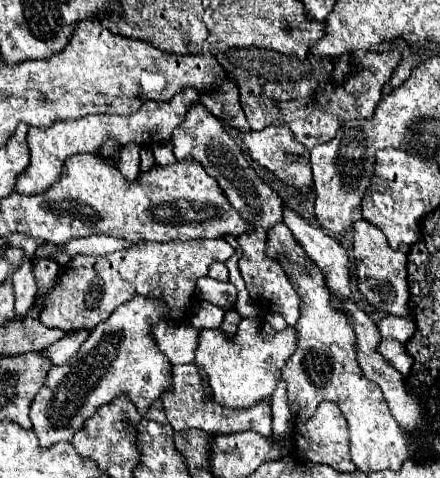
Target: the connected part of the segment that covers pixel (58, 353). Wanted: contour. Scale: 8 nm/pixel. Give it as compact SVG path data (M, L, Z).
M78 329L78 331L74 331L74 333L70 331L70 333L64 335L62 339L58 339L52 347L48 347L50 361L52 361L54 365L60 365L60 363L70 361L70 359L78 353L80 345L88 339L88 335L90 335L88 329Z

